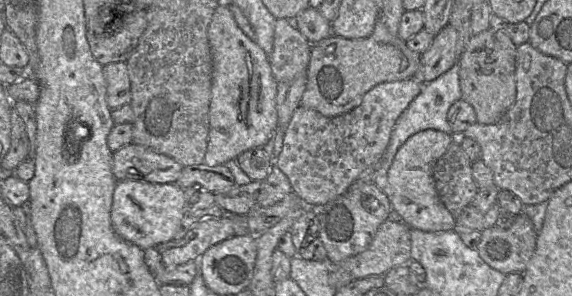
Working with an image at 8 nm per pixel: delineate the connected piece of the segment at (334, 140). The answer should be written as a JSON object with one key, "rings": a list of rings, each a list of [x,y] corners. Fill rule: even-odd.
{"rings":[[[415,78],[380,83],[364,95],[359,106],[334,117],[301,105],[295,109],[284,130],[283,146],[274,165],[287,177],[292,192],[304,206],[323,207],[347,192],[365,170],[377,167],[395,123],[422,87]]]}

